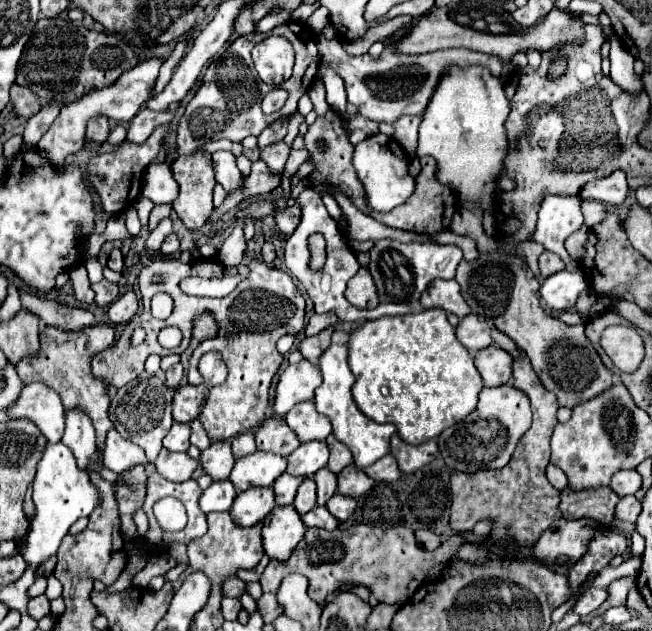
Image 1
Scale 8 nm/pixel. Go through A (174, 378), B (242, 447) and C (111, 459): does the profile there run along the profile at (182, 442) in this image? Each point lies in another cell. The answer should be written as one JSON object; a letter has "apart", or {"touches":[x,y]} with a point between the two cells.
{"A":"apart","B":"apart","C":"apart"}

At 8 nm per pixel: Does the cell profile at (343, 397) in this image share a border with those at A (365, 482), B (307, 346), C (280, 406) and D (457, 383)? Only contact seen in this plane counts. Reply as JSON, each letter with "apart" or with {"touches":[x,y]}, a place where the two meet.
{"A":{"touches":[357,468]},"B":{"touches":[322,354]},"C":{"touches":[321,381]},"D":{"touches":[355,401]}}

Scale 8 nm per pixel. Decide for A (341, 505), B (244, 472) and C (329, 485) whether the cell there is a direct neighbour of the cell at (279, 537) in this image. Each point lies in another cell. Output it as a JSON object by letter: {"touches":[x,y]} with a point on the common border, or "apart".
{"A":"apart","B":"apart","C":"apart"}

